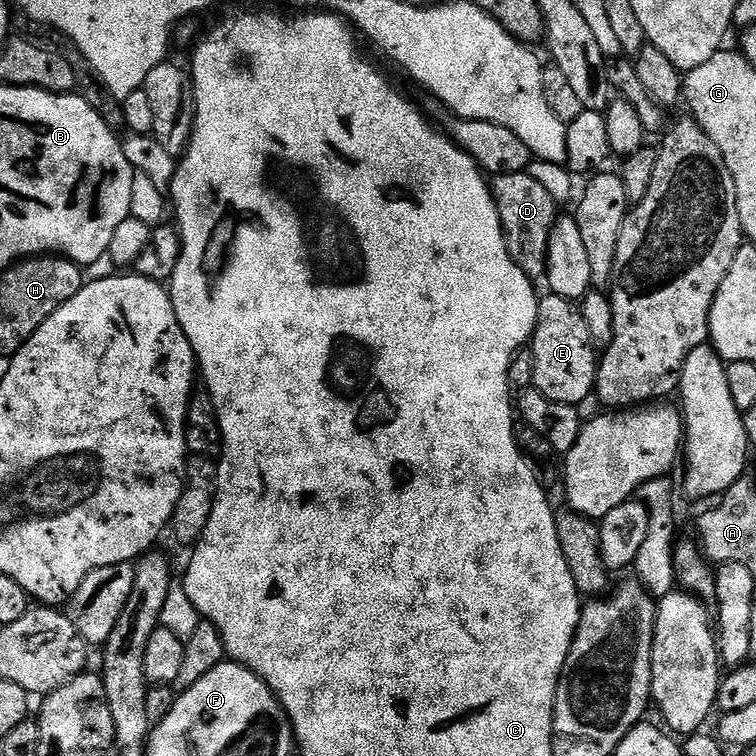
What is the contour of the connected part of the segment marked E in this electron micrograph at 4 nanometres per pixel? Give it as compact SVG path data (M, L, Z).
M561 296L545 297L540 300L540 313L530 341L534 358L532 387L554 402L577 404L596 387L598 352L592 347L590 330L586 330L586 318L582 318L579 307Z

